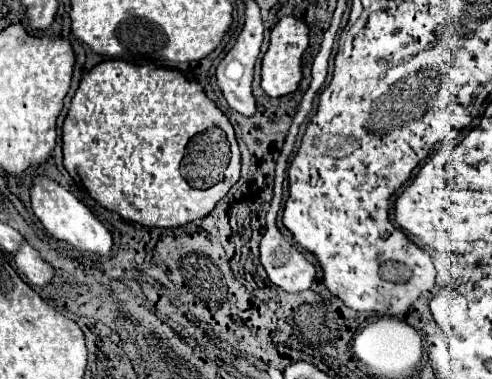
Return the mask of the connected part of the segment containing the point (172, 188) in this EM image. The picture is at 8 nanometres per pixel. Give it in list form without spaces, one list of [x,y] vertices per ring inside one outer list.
[[[106,59],[90,69],[72,97],[72,105],[68,117],[64,121],[64,135],[62,135],[62,151],[64,151],[64,167],[70,177],[86,187],[92,199],[96,199],[108,211],[118,213],[122,219],[140,223],[146,227],[182,227],[190,221],[206,217],[216,203],[230,191],[230,187],[240,179],[240,149],[234,137],[234,127],[228,117],[216,107],[216,103],[204,93],[204,87],[198,81],[188,81],[180,71],[170,67],[156,67],[156,65],[132,65],[120,59]]]

